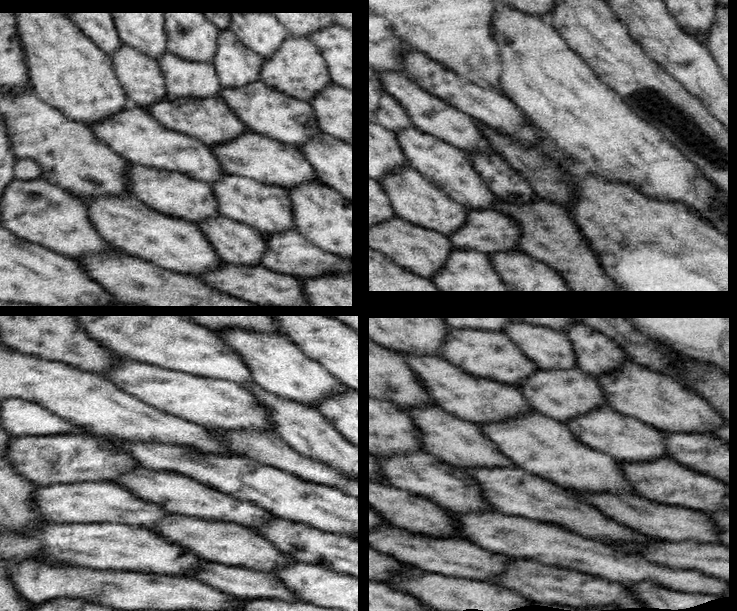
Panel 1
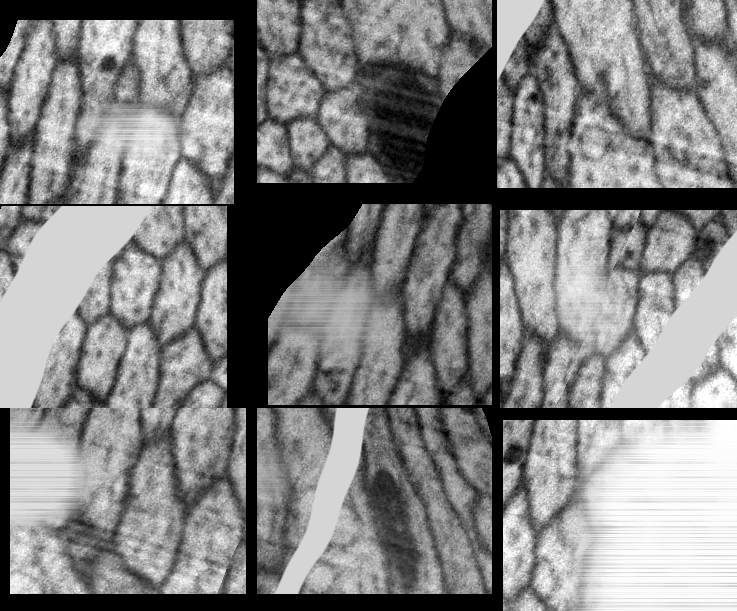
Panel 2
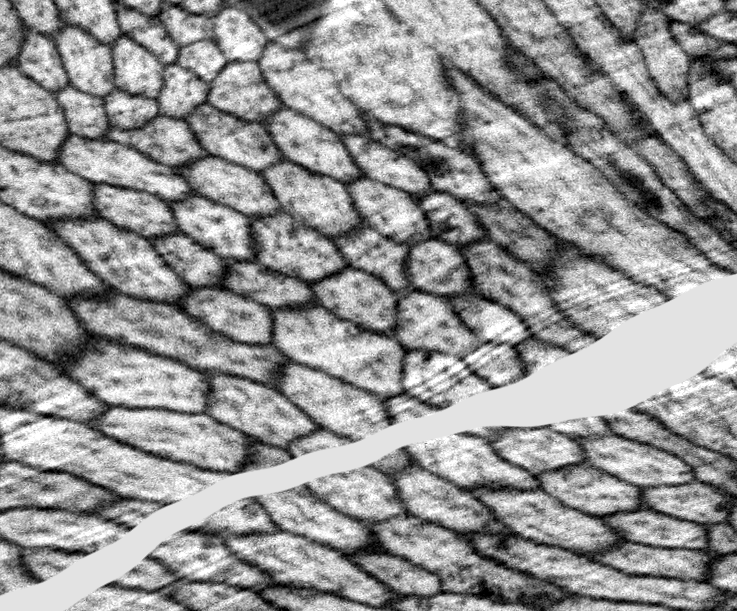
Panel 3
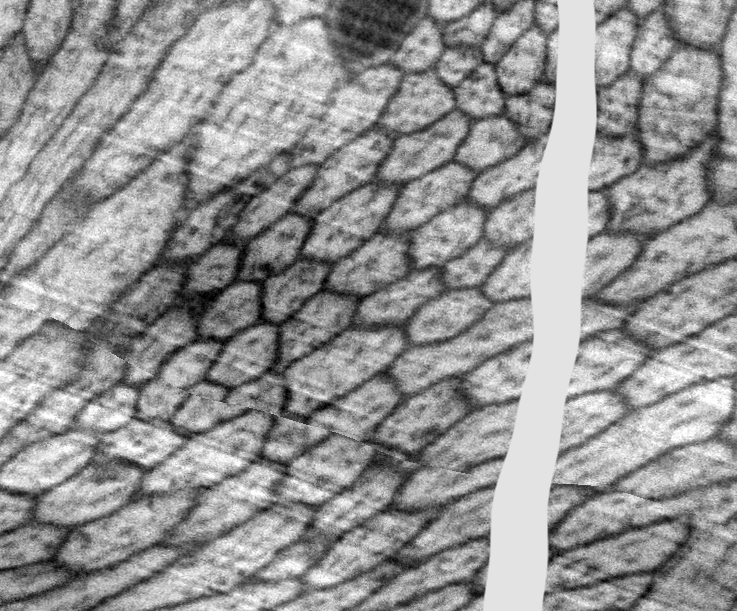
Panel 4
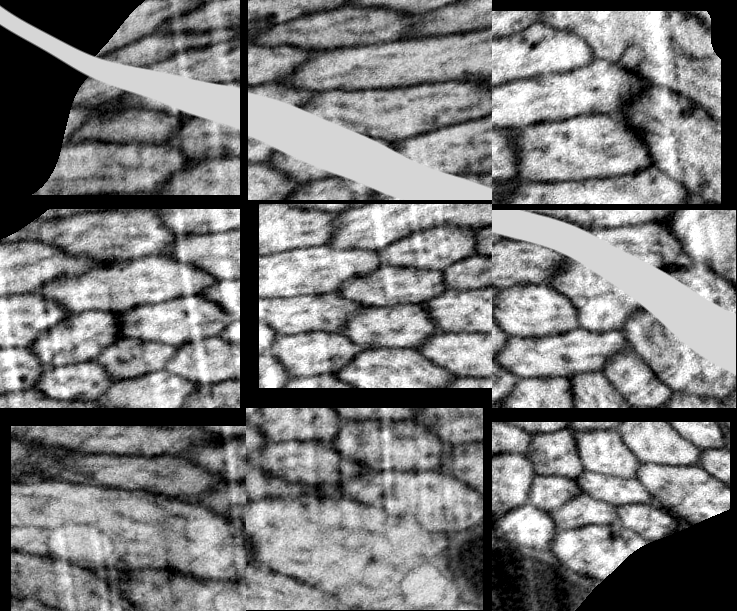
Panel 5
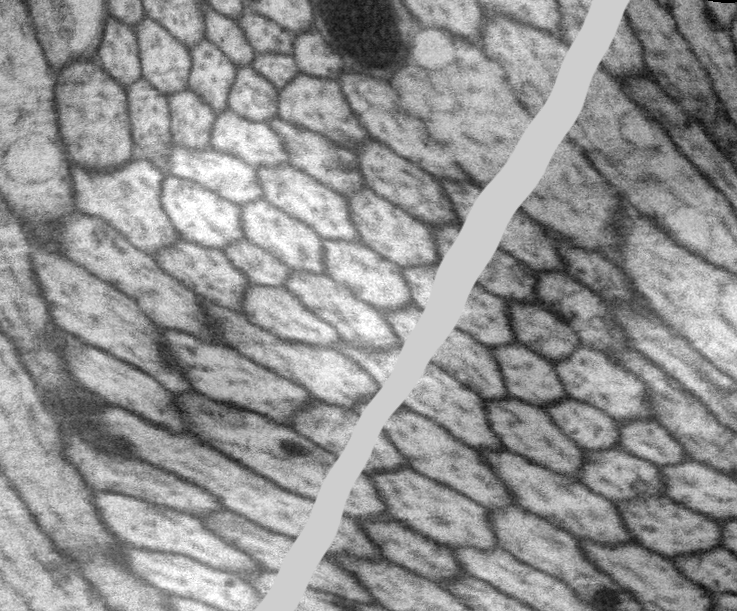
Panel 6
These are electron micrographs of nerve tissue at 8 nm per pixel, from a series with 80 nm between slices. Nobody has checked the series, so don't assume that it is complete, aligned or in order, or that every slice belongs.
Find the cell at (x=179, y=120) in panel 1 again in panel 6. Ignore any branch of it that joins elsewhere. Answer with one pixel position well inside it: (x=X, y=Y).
(x=255, y=142)

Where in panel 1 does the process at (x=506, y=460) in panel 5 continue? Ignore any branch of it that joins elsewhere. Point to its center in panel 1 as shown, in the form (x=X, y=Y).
(x=299, y=70)

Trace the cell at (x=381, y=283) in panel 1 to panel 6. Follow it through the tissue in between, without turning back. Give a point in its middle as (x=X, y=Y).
(x=426, y=390)

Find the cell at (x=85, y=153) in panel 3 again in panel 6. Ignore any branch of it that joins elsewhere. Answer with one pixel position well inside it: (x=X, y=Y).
(x=221, y=174)

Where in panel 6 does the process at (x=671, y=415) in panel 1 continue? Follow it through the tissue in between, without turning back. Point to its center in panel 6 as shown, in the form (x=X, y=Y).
(x=704, y=490)

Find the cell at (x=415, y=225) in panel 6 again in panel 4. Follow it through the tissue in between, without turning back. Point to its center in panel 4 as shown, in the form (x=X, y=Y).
(x=344, y=227)

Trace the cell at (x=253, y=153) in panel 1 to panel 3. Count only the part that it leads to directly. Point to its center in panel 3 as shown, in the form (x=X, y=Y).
(x=212, y=178)

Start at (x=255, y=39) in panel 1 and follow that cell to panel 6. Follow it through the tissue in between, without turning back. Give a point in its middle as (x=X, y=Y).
(x=280, y=70)

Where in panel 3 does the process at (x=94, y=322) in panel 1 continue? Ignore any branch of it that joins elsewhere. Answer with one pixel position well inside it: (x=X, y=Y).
(x=118, y=377)

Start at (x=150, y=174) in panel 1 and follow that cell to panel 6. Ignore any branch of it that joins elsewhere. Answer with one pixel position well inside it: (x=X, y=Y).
(x=198, y=216)

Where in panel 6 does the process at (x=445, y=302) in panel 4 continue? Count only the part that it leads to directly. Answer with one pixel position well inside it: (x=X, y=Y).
(x=278, y=311)

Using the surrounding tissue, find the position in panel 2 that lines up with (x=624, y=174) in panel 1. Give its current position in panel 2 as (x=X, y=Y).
(x=321, y=566)

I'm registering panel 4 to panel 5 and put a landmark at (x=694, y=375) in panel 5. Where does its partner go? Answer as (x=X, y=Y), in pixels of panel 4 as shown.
(x=667, y=95)

